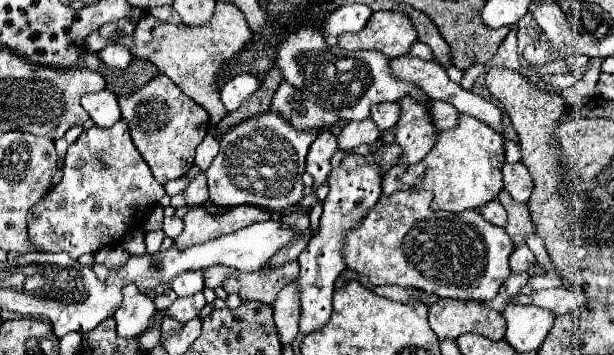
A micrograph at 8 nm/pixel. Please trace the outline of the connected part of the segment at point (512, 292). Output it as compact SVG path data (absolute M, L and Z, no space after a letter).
M517 272L509 274L509 278L505 280L505 286L507 286L507 292L509 292L509 302L513 302L513 298L519 296L519 288L523 288L525 284L527 284L525 274L517 274Z

